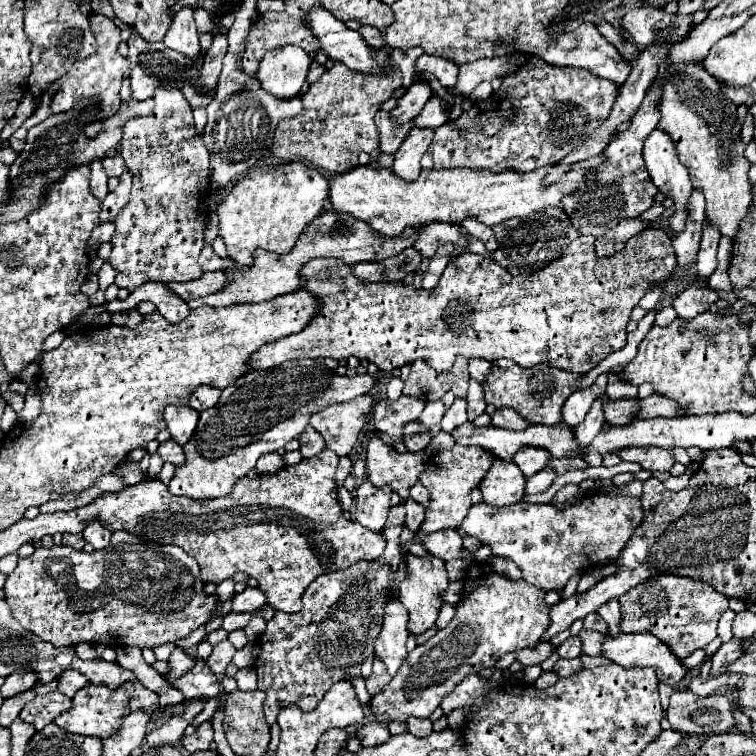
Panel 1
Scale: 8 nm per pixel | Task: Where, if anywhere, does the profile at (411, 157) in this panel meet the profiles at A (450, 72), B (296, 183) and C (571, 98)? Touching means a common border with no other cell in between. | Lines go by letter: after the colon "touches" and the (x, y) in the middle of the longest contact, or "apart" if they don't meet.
A: apart
B: apart
C: touches (430, 141)

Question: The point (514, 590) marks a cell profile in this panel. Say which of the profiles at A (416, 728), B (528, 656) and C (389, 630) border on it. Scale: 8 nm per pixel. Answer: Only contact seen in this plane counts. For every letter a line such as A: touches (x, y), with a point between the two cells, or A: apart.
A: touches (417, 717)
B: touches (529, 646)
C: touches (400, 665)

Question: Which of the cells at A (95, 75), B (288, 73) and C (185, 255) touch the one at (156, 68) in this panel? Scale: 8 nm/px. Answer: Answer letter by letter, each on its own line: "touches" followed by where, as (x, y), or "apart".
A: touches (129, 66)
B: apart
C: touches (165, 88)

